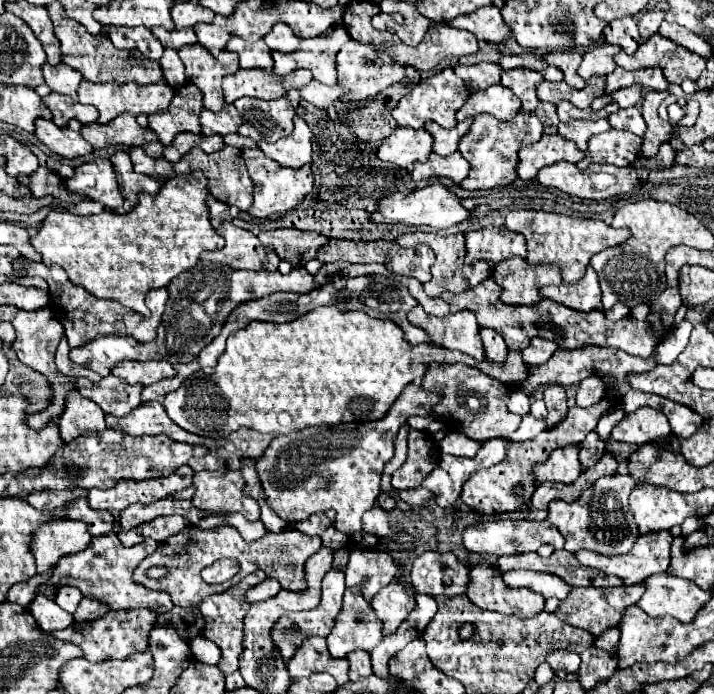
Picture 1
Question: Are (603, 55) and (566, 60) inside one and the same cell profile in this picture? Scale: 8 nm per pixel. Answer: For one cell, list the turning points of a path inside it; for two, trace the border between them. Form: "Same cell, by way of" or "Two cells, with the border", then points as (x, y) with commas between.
Two cells, with the border (582, 54), (582, 61), (579, 65), (579, 68), (577, 69), (577, 73), (584, 80), (586, 80)

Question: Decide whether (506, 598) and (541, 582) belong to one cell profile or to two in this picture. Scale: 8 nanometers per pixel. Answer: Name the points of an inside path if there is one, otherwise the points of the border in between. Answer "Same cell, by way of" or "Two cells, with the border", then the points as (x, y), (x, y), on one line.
Two cells, with the border (503, 577), (504, 584), (507, 585), (508, 588), (531, 589), (531, 591), (535, 591), (535, 593), (540, 593), (544, 598), (546, 598)

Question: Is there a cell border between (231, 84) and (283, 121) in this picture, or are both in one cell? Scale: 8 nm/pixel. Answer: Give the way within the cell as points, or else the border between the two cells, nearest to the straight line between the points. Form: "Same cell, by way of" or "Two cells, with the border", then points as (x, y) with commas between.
Two cells, with the border (234, 104), (236, 100), (246, 96), (263, 101), (272, 101), (286, 96)

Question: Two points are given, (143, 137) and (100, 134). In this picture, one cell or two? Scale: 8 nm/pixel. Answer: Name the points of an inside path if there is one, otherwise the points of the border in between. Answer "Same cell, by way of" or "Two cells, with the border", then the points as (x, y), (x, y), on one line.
Same cell, by way of (122, 135)

